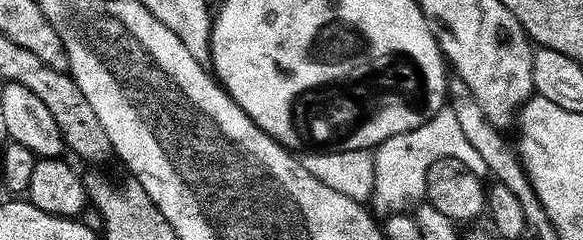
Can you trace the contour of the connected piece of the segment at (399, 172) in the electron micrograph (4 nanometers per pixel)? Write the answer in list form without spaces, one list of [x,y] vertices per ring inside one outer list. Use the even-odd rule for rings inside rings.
[[[449,106],[432,113],[422,126],[394,134],[376,145],[373,155],[374,184],[370,208],[377,217],[387,218],[403,213],[407,204],[415,205],[425,199],[430,166],[442,158],[458,158],[475,176],[489,175],[488,168],[474,145],[462,134],[461,123]],[[416,200],[416,201],[415,201]],[[380,215],[380,216],[379,216]]]

